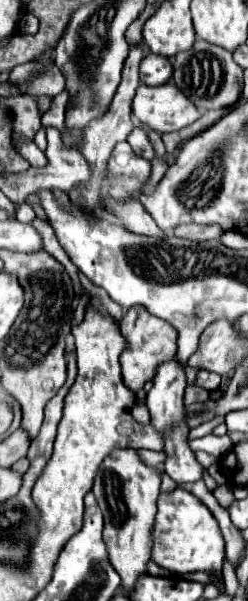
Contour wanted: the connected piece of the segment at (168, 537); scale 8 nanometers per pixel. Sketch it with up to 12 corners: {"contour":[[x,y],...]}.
{"contour":[[184,490],[160,494],[152,558],[222,574],[214,514]]}

